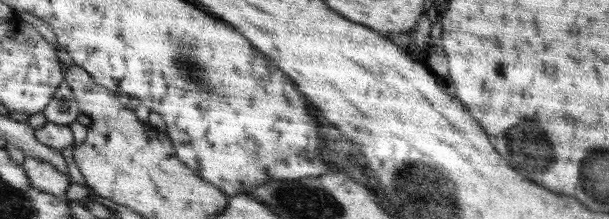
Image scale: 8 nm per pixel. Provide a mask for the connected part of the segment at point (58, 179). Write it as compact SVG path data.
M25 157L23 163L33 188L59 197L67 195L69 179L52 164L34 157Z

